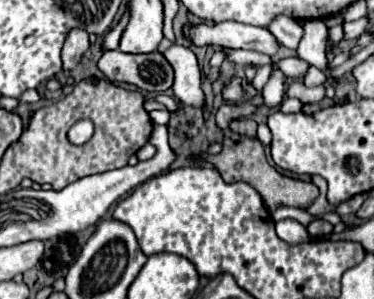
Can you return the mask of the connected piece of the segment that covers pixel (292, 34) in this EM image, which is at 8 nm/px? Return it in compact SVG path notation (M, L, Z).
M274 18L274 22L268 26L268 30L278 38L278 42L282 42L282 46L286 48L296 48L298 42L304 36L304 28L302 24L298 24L298 20L292 18Z

